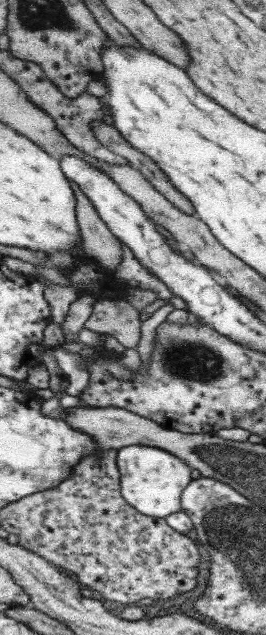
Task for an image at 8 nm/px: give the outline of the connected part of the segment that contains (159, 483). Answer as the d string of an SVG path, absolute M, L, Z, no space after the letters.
M133 445L120 448L117 464L121 470L122 494L126 501L144 515L167 518L182 510L182 495L192 479L192 468L186 460L166 451L165 448Z

